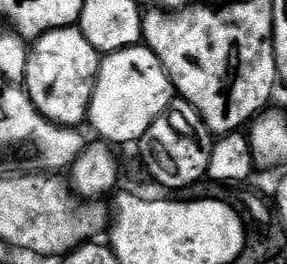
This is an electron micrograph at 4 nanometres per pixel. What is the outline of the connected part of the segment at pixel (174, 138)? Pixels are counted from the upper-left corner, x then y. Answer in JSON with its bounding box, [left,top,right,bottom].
[141,98,214,190]

